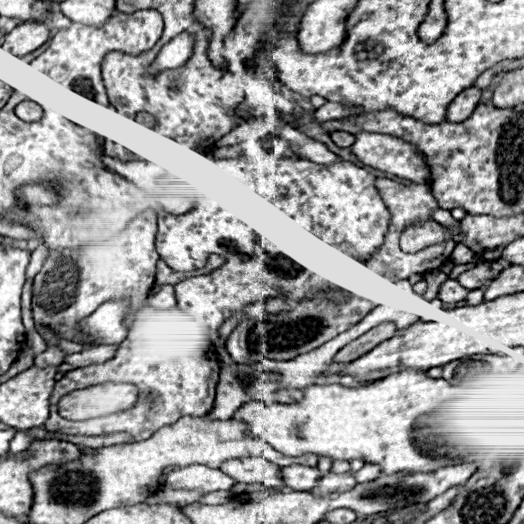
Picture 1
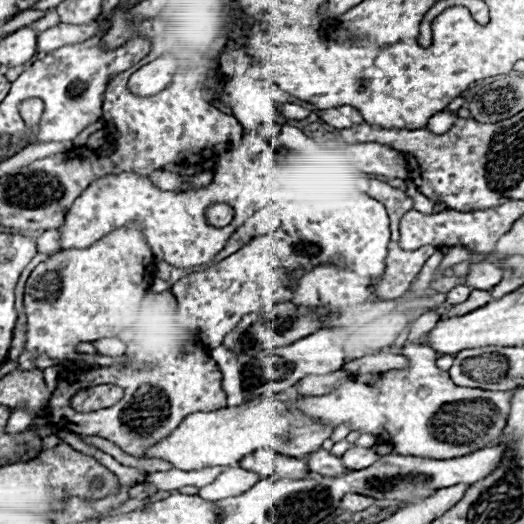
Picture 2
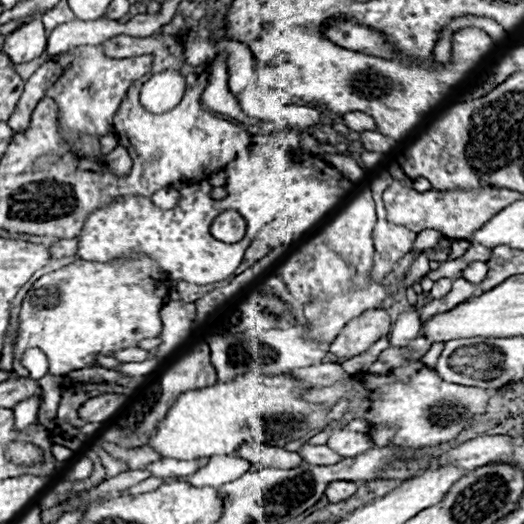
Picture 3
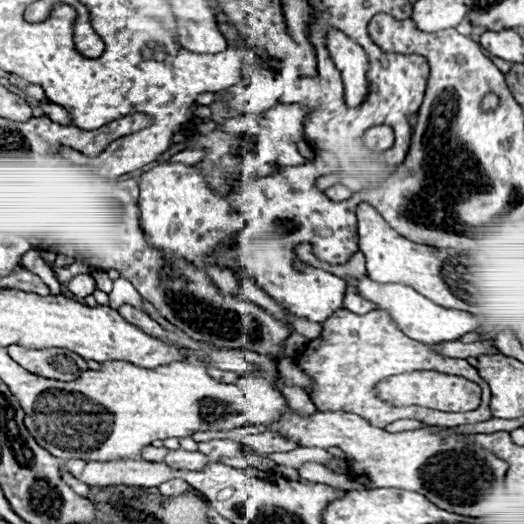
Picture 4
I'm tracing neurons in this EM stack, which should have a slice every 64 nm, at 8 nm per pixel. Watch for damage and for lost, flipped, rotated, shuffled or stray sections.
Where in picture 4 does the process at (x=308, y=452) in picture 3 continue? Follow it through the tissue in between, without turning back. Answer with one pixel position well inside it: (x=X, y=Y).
(x=228, y=448)

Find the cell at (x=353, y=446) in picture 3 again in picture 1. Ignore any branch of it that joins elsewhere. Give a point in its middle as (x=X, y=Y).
(x=334, y=483)

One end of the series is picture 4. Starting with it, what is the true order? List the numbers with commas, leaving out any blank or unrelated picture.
4, 1, 2, 3

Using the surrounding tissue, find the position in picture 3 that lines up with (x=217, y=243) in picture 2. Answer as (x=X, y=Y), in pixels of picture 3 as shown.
(x=232, y=257)

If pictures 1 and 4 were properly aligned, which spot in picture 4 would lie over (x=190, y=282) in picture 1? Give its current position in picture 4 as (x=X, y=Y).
(x=330, y=279)

